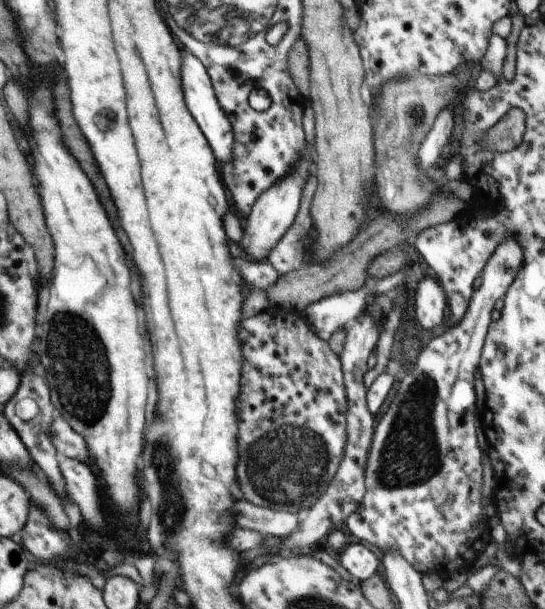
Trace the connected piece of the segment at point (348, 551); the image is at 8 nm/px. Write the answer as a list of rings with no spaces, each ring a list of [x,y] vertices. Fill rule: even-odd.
[[[352,542],[342,548],[335,555],[337,562],[343,566],[350,574],[352,579],[367,580],[374,574],[378,560],[376,556],[359,542]]]

